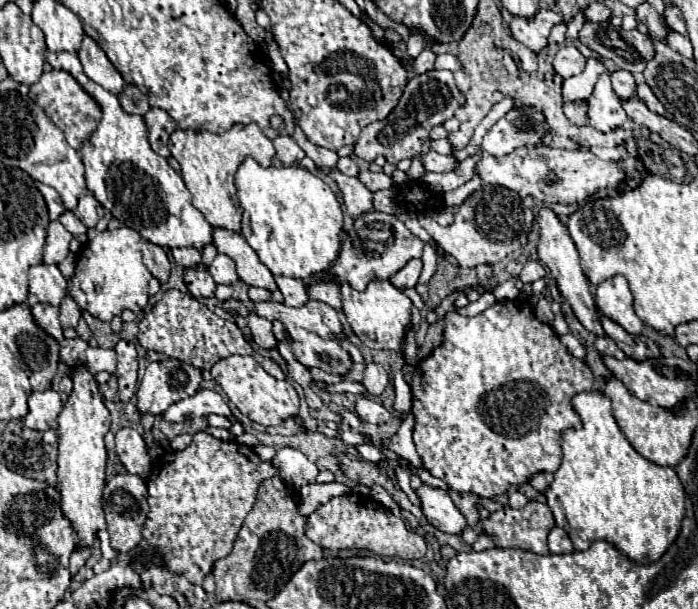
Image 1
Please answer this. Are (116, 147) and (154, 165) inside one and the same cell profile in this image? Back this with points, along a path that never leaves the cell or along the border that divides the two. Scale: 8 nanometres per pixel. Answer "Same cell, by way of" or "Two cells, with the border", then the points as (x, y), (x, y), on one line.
Same cell, by way of (154, 160)

